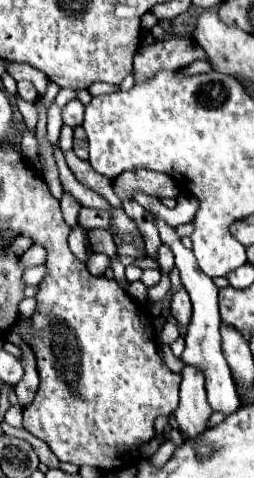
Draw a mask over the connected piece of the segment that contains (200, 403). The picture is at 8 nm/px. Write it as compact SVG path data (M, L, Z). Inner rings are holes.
M185 365L181 371L181 401L177 411L173 413L179 429L189 435L189 439L197 439L211 417L211 407L207 403L205 375L199 367Z

